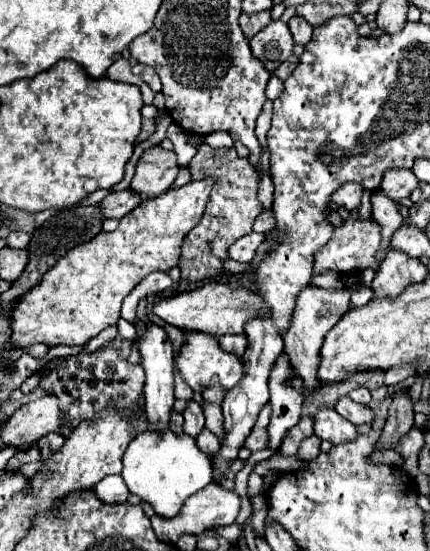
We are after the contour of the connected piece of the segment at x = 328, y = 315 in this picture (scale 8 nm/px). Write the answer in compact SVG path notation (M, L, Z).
M305 286L297 300L295 300L295 308L291 314L291 322L289 328L283 332L283 342L285 342L285 352L291 360L293 372L303 380L303 390L307 390L307 396L317 394L321 380L317 378L317 370L321 364L321 346L323 346L323 338L325 334L331 330L331 326L335 326L335 322L349 310L349 300L353 296L355 290L349 288L341 288L341 290L325 290L321 286Z

